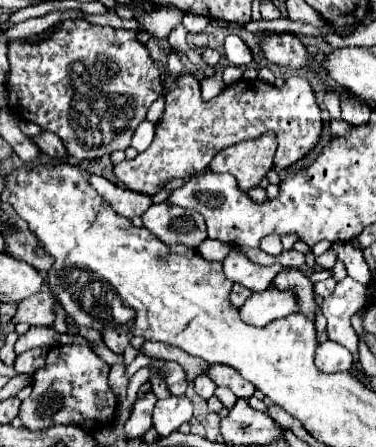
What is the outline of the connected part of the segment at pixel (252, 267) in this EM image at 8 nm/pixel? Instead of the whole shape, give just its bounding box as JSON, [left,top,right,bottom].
[222,248,280,292]

